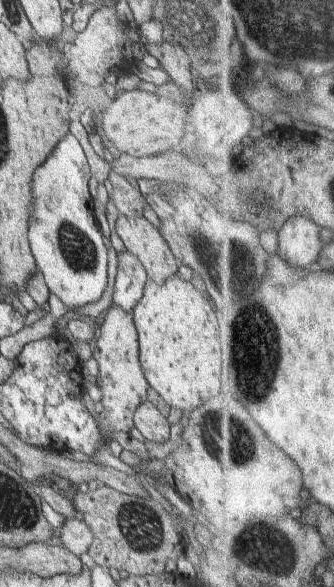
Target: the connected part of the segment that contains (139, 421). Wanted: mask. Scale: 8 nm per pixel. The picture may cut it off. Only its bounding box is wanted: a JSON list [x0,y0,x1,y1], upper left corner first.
[133,400,170,445]

